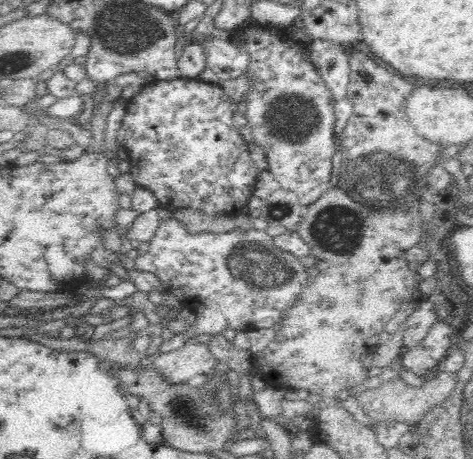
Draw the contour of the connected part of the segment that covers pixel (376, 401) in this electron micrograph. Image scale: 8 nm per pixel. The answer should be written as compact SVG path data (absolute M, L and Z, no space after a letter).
M438 371L437 374L423 379L420 389L413 388L395 375L393 379L383 383L377 388L366 390L359 397L359 404L363 412L376 422L386 421L403 422L408 425L418 425L427 413L431 413L435 406L445 403L453 394L457 386L457 375L451 372Z

